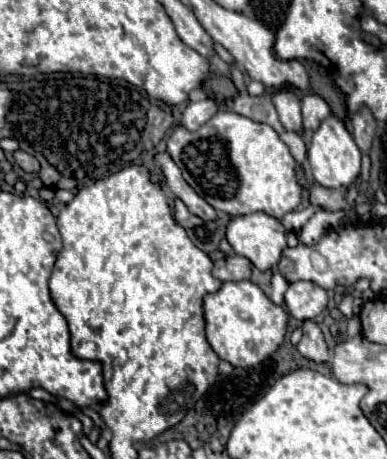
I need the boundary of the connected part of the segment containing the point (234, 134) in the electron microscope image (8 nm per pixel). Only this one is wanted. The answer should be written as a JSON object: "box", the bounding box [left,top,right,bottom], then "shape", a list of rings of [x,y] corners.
{"box":[167,112,303,218],"shape":[[[217,112],[205,126],[191,132],[185,126],[177,126],[167,140],[167,152],[173,162],[183,170],[183,178],[201,194],[215,210],[227,212],[231,216],[245,216],[253,212],[265,212],[273,218],[283,218],[287,212],[293,212],[303,198],[303,188],[297,180],[295,158],[277,132],[269,124],[253,122],[247,116],[235,112]]]}

